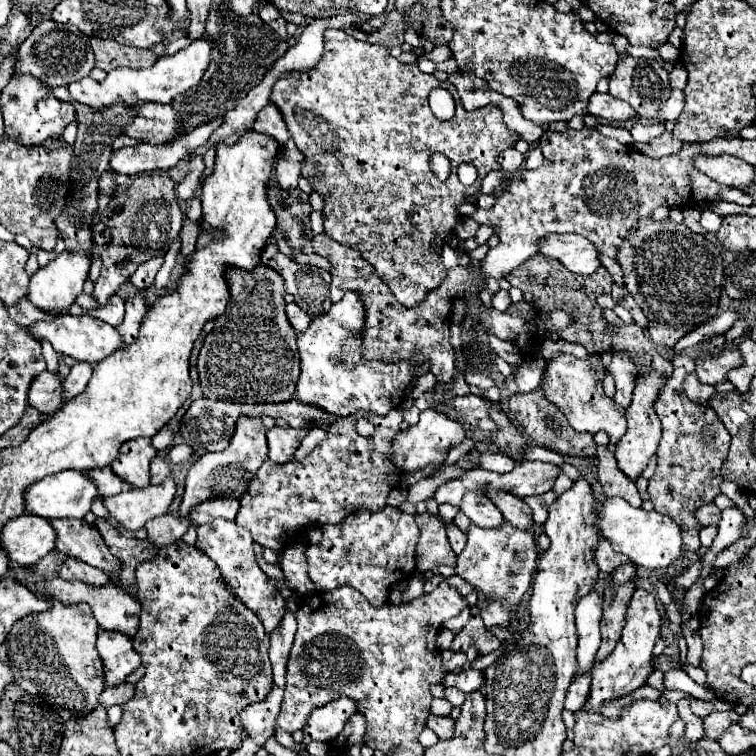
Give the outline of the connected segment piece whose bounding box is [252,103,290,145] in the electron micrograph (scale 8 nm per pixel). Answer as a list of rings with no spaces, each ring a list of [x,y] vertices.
[[[268,103],[268,105],[258,113],[258,117],[256,117],[254,125],[252,125],[252,131],[256,131],[256,133],[266,133],[266,135],[274,137],[280,145],[284,145],[284,143],[288,141],[288,137],[290,137],[288,129],[286,129],[286,123],[284,123],[284,119],[282,119],[282,113],[278,113],[278,109],[276,109],[272,103]]]

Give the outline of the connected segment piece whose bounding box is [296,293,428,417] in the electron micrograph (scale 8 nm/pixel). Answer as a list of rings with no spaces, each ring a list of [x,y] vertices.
[[[346,293],[342,301],[334,303],[324,317],[318,317],[298,335],[298,351],[302,357],[300,381],[296,385],[296,399],[302,403],[326,407],[328,413],[346,417],[354,411],[372,411],[378,415],[398,407],[406,395],[408,385],[422,373],[428,373],[428,365],[412,367],[410,361],[378,363],[364,361],[360,357],[362,341],[360,329],[364,325],[364,305],[358,293]]]

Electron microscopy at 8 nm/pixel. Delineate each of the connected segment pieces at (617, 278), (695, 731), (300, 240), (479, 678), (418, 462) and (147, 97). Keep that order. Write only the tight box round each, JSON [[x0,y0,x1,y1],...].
[[600,255,622,285],[678,699,704,743],[268,185,312,257],[444,669,484,693],[392,409,464,471],[68,39,212,109]]

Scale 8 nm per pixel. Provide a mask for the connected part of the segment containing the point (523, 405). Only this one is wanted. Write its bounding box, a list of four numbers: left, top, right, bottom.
[508,387,596,457]

